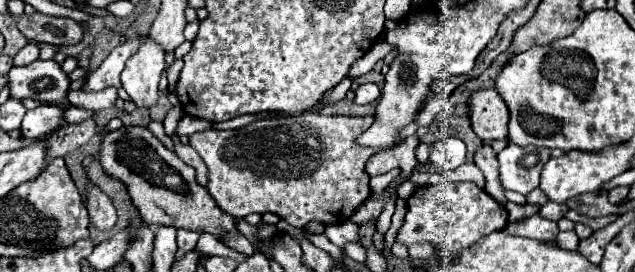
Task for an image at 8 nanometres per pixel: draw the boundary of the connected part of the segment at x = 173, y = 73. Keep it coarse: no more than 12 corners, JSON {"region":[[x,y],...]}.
{"region":[[176,59],[168,69],[168,91],[174,93],[180,71],[182,59]]}

